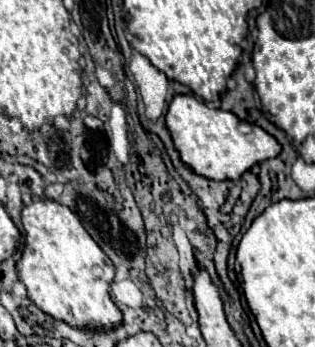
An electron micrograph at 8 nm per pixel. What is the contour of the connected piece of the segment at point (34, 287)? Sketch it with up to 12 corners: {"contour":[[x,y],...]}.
{"contour":[[21,209],[17,273],[29,299],[73,327],[121,311],[113,263],[75,213]]}

